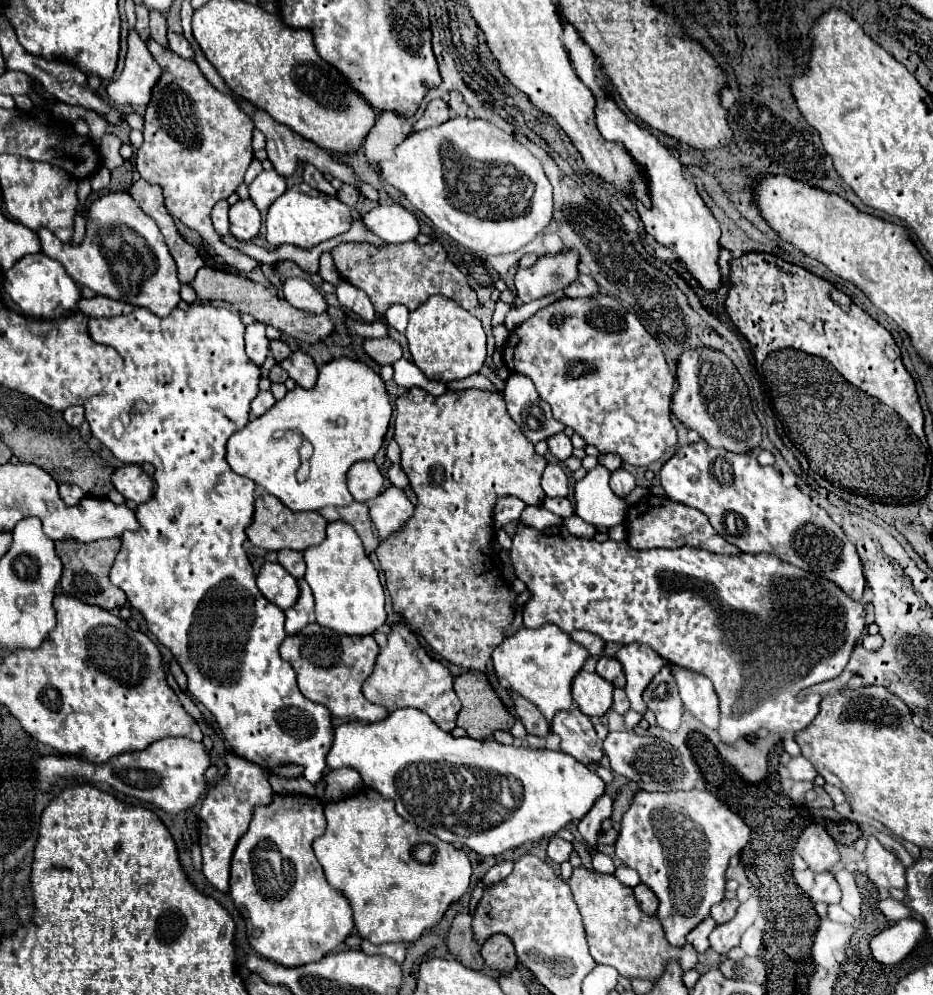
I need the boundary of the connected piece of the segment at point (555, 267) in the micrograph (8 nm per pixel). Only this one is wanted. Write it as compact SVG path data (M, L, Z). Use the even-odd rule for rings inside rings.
M566 251L558 255L540 257L532 267L518 269L514 283L516 295L522 303L540 299L552 291L562 291L578 277L578 253Z

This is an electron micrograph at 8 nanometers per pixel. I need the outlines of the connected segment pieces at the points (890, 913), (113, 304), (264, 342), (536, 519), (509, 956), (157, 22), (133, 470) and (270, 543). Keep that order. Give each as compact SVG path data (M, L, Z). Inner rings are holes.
M890 897L880 900L878 906L886 919L890 919L890 921L898 921L898 919L904 919L910 915L910 908L907 905Z
M92 297L92 299L80 299L78 309L90 317L114 317L114 315L126 315L134 311L132 305L122 303L122 301L112 301L106 297Z
M254 323L246 327L246 355L256 363L262 365L268 355L268 337L264 333L262 323Z
M528 505L524 507L520 515L520 523L526 523L534 529L546 529L550 525L560 525L562 519L550 511L546 511L542 505Z
M492 935L482 945L482 957L486 965L500 973L510 973L516 967L516 949L508 935Z
M150 13L150 33L152 39L156 43L160 43L162 47L168 47L168 27L166 27L166 19L160 13Z
M124 465L116 469L112 483L124 495L124 499L134 501L136 505L150 501L154 495L154 479L146 475L140 465Z
M264 493L256 499L254 521L252 521L252 527L248 527L246 533L248 533L248 539L252 541L252 545L262 547L262 549L304 551L306 547L312 547L312 545L318 545L318 543L324 541L326 525L328 525L328 521L320 513L316 513L316 511L294 513L284 503L280 503L278 497Z

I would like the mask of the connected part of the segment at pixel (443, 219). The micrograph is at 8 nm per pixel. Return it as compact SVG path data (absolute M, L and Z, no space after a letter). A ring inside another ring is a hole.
M452 117L438 127L414 131L394 149L394 159L380 161L378 169L388 185L406 195L440 231L470 251L488 255L514 253L536 239L552 221L552 187L542 171L542 163L520 141L484 119Z

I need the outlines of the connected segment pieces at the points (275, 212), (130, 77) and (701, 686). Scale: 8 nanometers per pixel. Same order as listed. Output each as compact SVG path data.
M300 183L292 189L286 189L284 195L280 195L268 209L266 215L266 241L276 249L280 245L296 245L300 249L312 249L318 243L332 239L340 233L346 233L352 225L350 207L340 203L338 199L332 199L306 183Z
M136 31L128 35L126 63L118 79L108 85L108 97L118 105L148 105L154 83L158 83L162 69L146 49L146 43Z
M670 663L670 673L674 675L684 707L708 727L718 729L718 721L720 721L718 695L710 679L698 675L696 671L686 671L686 667L676 667L672 663Z

